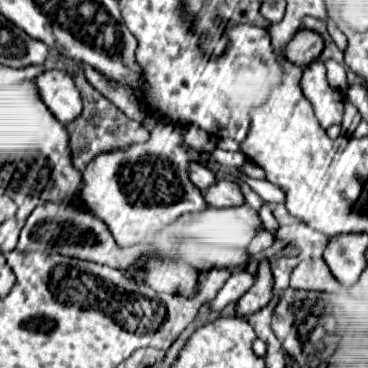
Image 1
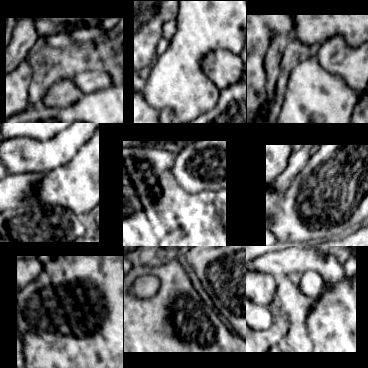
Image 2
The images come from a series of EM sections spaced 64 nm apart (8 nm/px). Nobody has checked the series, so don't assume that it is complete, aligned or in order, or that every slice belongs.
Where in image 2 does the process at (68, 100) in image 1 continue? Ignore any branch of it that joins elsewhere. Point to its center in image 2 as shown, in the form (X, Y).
(317, 110)

